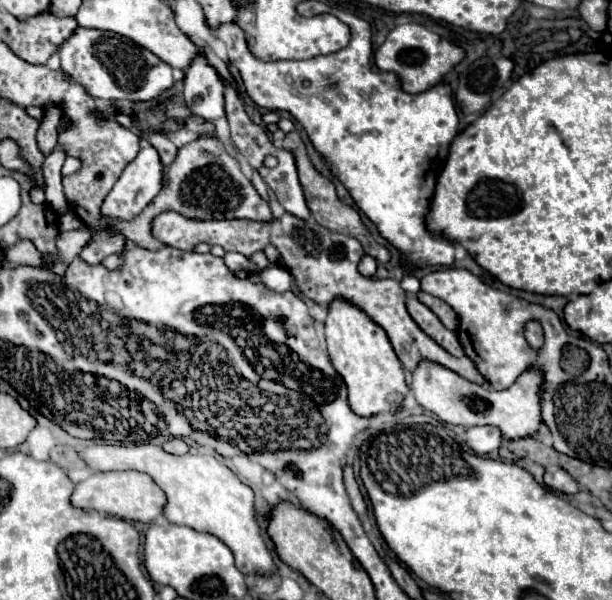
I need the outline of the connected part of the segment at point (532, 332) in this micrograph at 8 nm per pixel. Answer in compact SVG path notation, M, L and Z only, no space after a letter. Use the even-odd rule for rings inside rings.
M530 321L526 325L526 337L528 337L528 343L532 349L540 349L542 343L544 343L544 335L542 335L542 329L536 321Z

